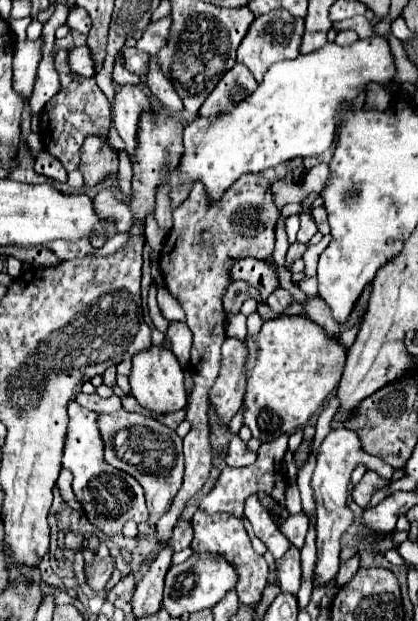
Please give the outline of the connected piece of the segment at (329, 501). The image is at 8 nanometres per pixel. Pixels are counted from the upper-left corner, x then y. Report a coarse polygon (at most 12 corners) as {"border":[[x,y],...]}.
{"border":[[331,430],[311,476],[317,502],[313,588],[339,572],[345,506],[361,463],[387,482],[393,468],[361,450],[357,434]]}

